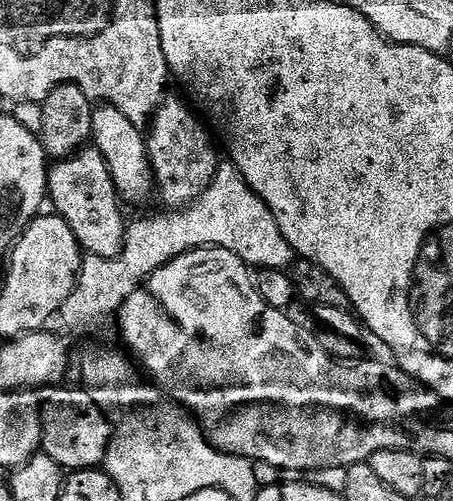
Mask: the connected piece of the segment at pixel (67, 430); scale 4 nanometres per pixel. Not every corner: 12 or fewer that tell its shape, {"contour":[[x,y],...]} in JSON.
{"contour":[[84,388],[48,391],[41,450],[66,472],[104,463],[113,430]]}

